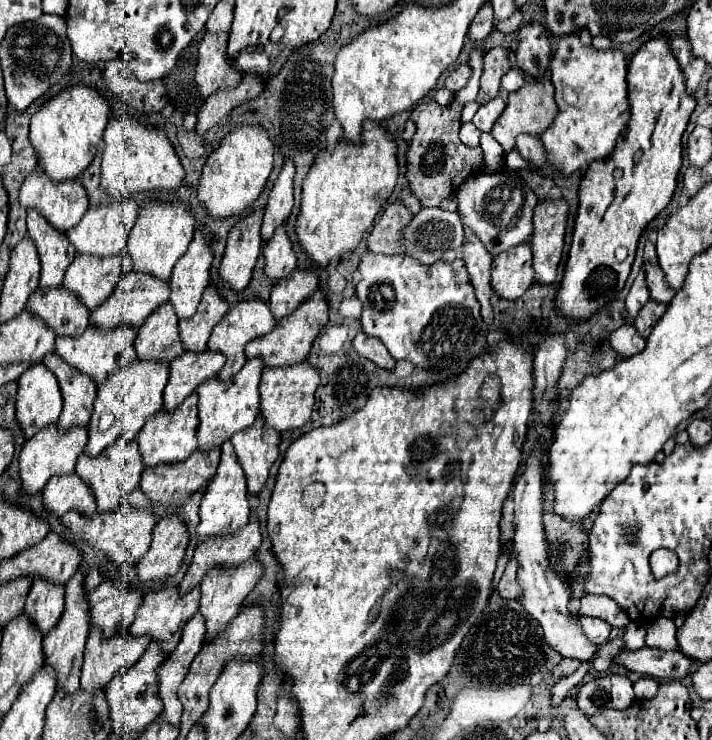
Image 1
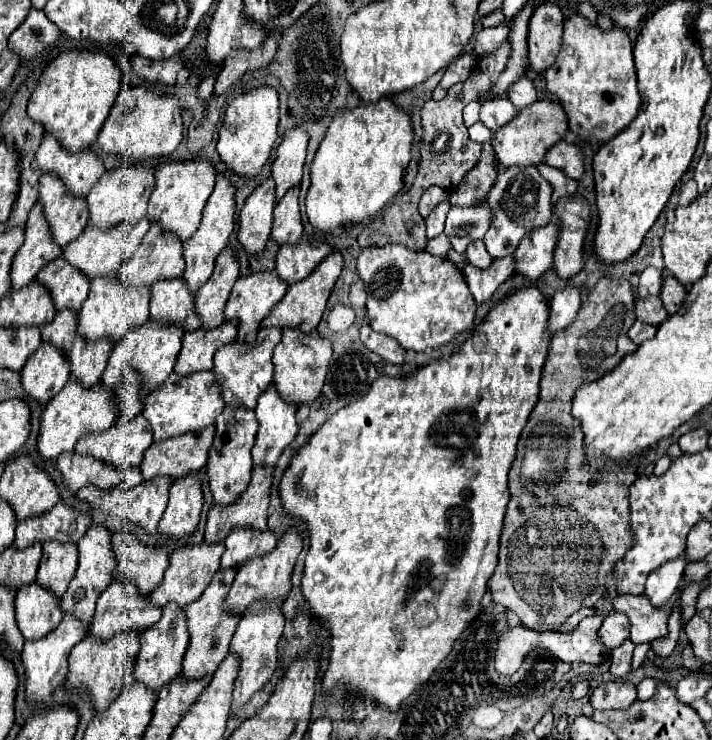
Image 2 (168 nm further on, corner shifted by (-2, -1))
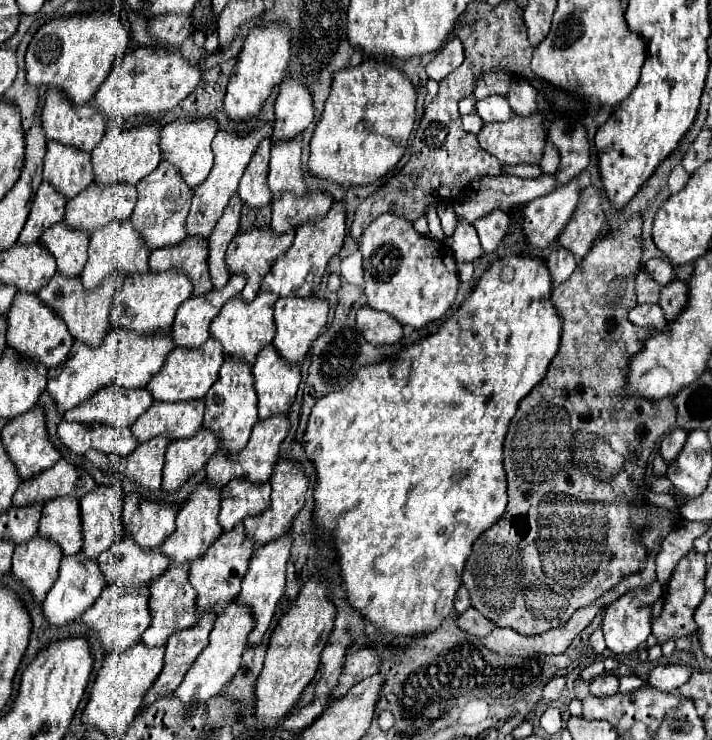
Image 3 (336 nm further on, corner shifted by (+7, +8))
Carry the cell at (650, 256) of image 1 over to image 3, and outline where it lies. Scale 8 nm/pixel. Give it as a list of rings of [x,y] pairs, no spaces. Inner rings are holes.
[[[673,280],[669,286],[663,286],[659,304],[665,312],[667,322],[673,322],[683,312],[683,308],[687,306],[687,296],[689,296],[689,288],[681,280]]]

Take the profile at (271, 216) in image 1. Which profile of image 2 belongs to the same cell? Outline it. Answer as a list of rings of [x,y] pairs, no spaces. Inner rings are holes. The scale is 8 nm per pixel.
[[[294,127],[292,131],[286,133],[284,141],[278,147],[278,157],[272,165],[272,179],[276,181],[276,203],[294,187],[300,185],[302,181],[302,165],[306,157],[306,145],[308,145],[308,135],[300,129]]]

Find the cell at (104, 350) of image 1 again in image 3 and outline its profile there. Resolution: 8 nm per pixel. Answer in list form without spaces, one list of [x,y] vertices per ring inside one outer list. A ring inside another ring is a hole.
[[[129,218],[125,222],[109,222],[109,226],[97,230],[97,234],[91,234],[89,260],[81,272],[81,280],[87,290],[93,290],[115,268],[123,268],[127,276],[135,276],[135,274],[147,270],[147,266],[149,266],[147,262],[149,262],[149,250],[145,250],[145,242],[141,242],[141,238],[137,238],[137,230],[133,230],[133,226],[129,226]]]

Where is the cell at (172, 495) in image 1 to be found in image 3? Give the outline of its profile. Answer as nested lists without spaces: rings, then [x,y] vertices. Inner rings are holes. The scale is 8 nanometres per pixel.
[[[153,402],[145,414],[137,422],[133,422],[131,430],[139,438],[139,442],[147,442],[149,438],[167,432],[171,440],[189,438],[201,428],[201,418],[205,414],[205,402]]]

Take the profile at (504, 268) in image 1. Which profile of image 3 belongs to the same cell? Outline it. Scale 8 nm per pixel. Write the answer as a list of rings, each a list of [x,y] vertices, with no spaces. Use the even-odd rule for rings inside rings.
[[[575,180],[557,186],[551,194],[535,198],[525,208],[525,240],[533,248],[547,248],[557,240],[573,216],[581,188]]]

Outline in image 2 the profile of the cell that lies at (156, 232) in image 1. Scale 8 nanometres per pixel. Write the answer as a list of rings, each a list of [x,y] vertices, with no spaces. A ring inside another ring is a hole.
[[[196,159],[186,163],[166,163],[160,165],[154,173],[156,185],[148,201],[148,221],[150,225],[160,225],[162,233],[170,233],[178,237],[182,243],[186,243],[198,229],[202,209],[206,205],[206,199],[212,193],[214,187],[214,169],[208,161]]]

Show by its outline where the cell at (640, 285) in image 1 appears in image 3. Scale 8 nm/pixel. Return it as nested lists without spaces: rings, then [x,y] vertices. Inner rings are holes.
[[[653,258],[653,260],[649,260],[647,264],[645,264],[645,270],[661,284],[661,286],[667,286],[673,278],[675,278],[675,270],[673,270],[673,266],[671,266],[671,262],[669,260],[665,260],[665,258]]]

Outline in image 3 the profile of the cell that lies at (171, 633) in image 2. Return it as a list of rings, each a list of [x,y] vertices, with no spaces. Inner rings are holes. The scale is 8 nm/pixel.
[[[167,566],[165,574],[161,574],[161,578],[157,578],[157,582],[151,584],[149,610],[153,622],[141,636],[143,644],[147,644],[149,648],[165,646],[171,634],[187,630],[193,624],[193,610],[197,610],[197,596],[193,594],[193,586],[189,586],[189,566]]]

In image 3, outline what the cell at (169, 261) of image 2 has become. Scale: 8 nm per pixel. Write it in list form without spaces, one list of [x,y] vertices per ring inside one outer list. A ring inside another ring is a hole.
[[[163,160],[157,166],[157,170],[153,170],[153,174],[145,176],[137,184],[137,192],[139,192],[139,200],[131,214],[131,222],[141,232],[149,250],[157,250],[161,246],[167,246],[167,244],[173,246],[181,242],[187,236],[185,214],[189,214],[189,202],[191,202],[193,190],[189,190],[189,186],[185,186],[185,182],[177,178],[177,170],[173,170],[173,166],[169,166],[169,162]]]

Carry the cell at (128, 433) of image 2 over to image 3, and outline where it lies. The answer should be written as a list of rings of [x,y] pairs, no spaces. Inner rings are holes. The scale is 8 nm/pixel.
[[[105,386],[89,398],[89,402],[81,402],[73,410],[65,412],[67,422],[83,422],[95,424],[105,422],[119,428],[131,428],[131,424],[151,406],[153,398],[149,398],[149,390],[121,390],[121,386]]]

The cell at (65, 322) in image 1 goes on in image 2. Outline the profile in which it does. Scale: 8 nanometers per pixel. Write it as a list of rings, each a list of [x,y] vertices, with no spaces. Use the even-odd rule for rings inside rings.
[[[58,257],[50,261],[46,267],[42,267],[42,271],[36,275],[36,281],[42,287],[46,287],[48,293],[52,295],[56,311],[62,309],[70,309],[74,313],[82,311],[82,303],[88,297],[90,283],[86,275],[74,271],[74,267],[70,267],[70,263],[66,263],[64,257]]]

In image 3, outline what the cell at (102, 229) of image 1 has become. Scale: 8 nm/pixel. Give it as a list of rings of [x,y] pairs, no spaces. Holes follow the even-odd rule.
[[[141,124],[131,130],[121,130],[119,126],[109,128],[103,140],[93,148],[93,172],[95,180],[101,184],[115,184],[115,182],[129,182],[137,184],[141,178],[151,174],[157,164],[161,162],[159,150],[159,132],[161,124]]]

